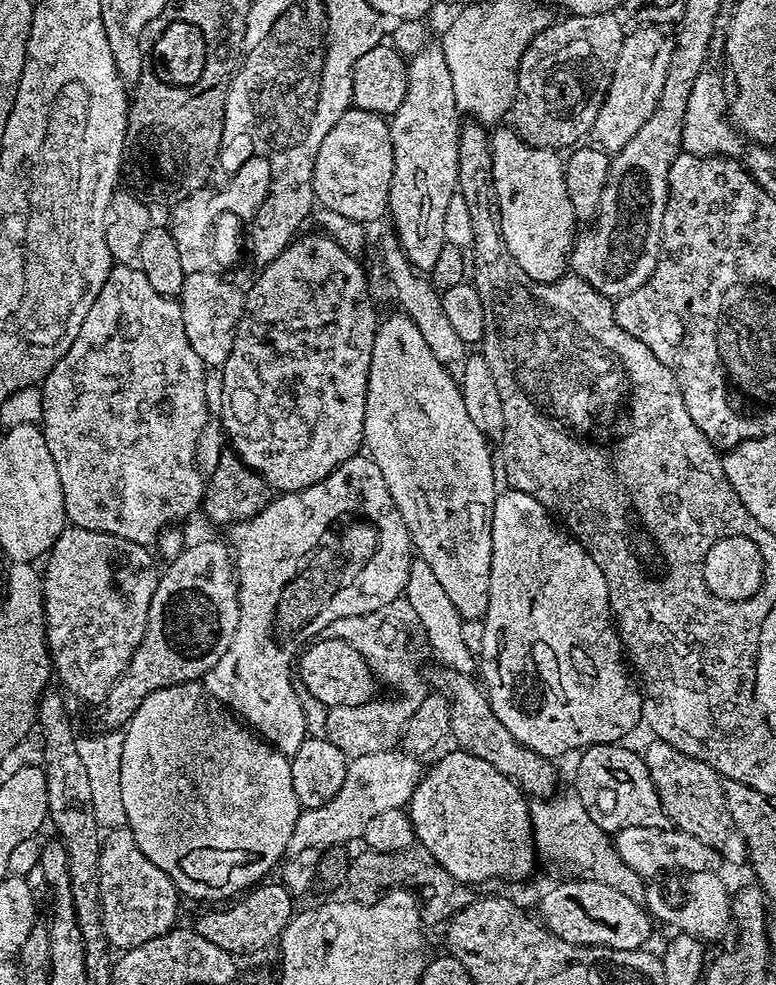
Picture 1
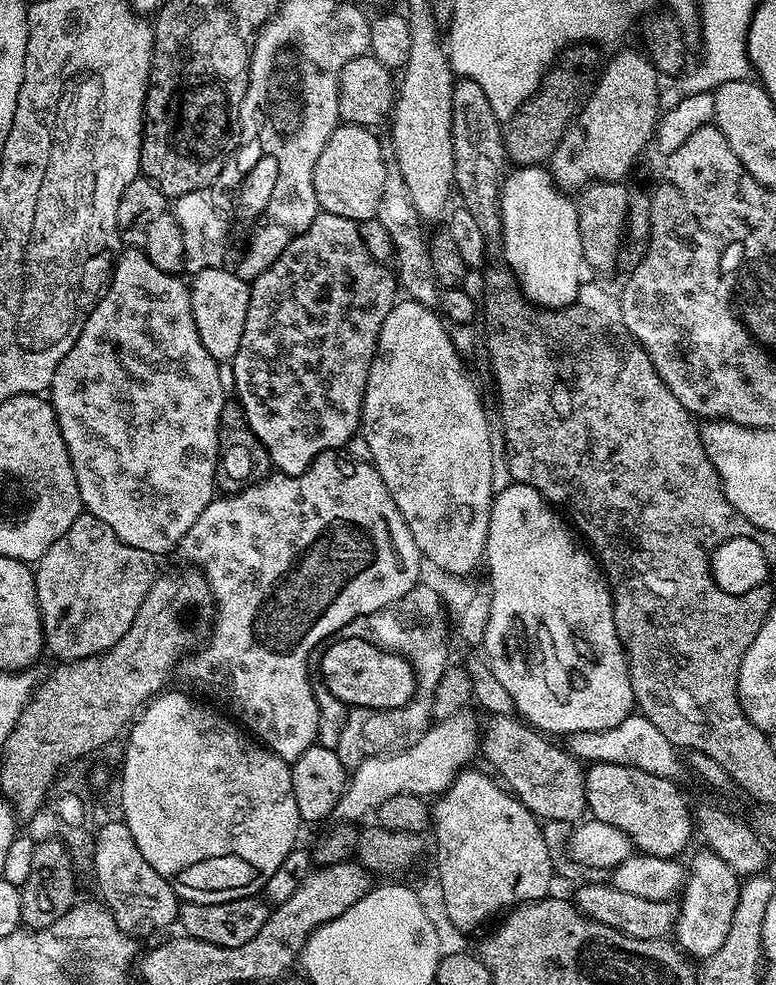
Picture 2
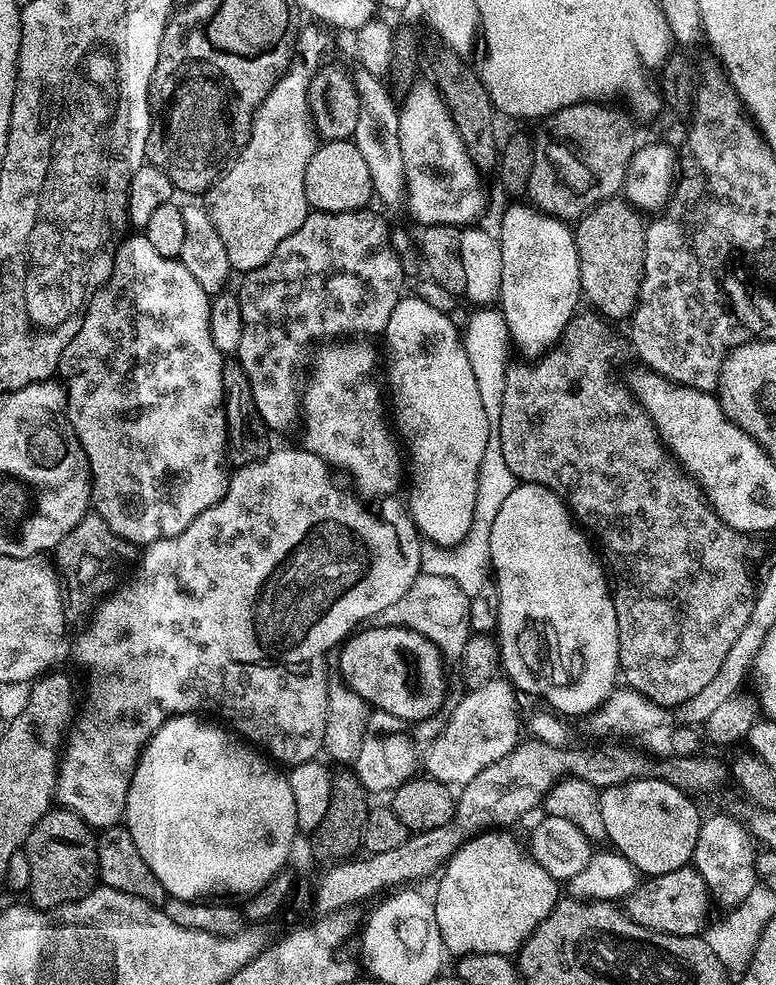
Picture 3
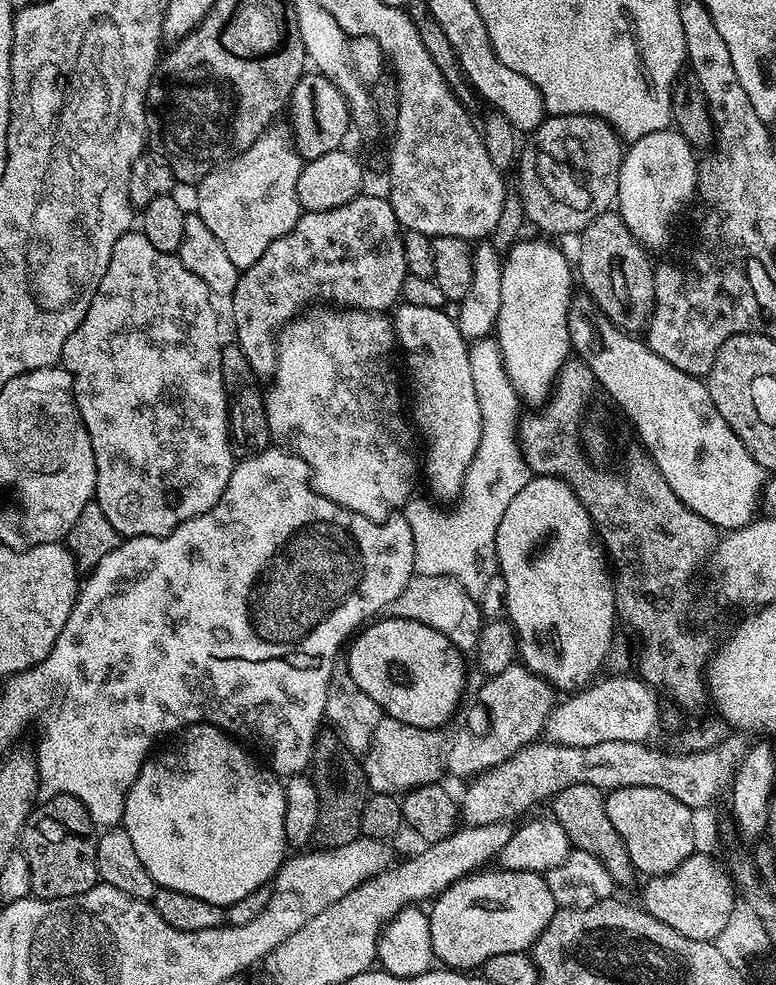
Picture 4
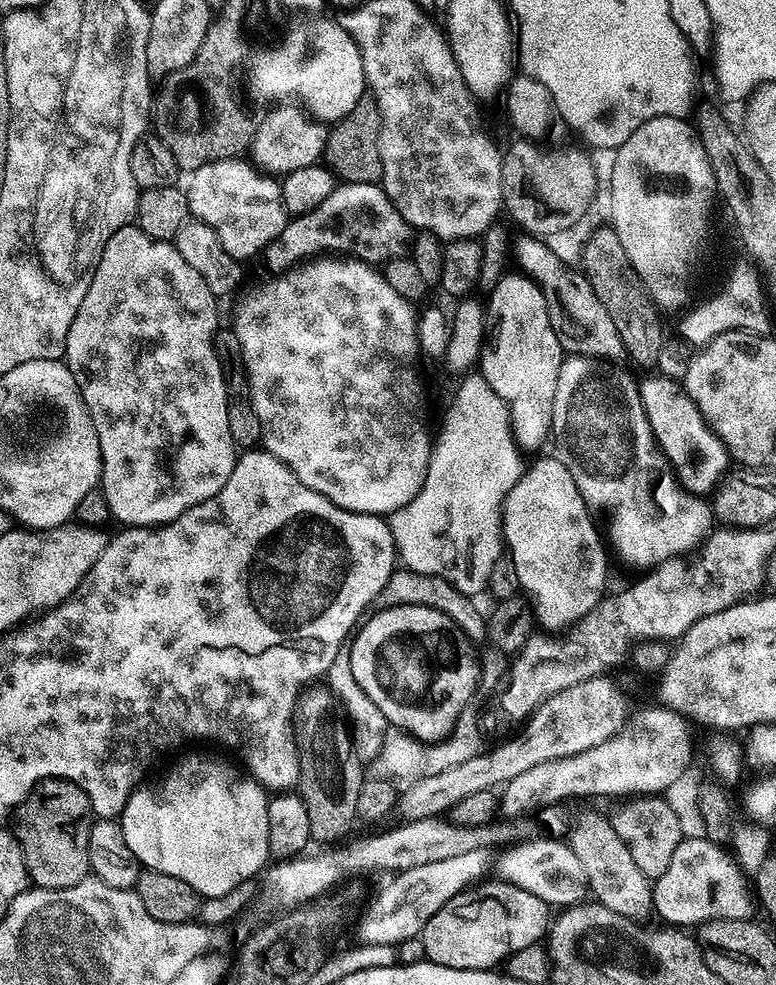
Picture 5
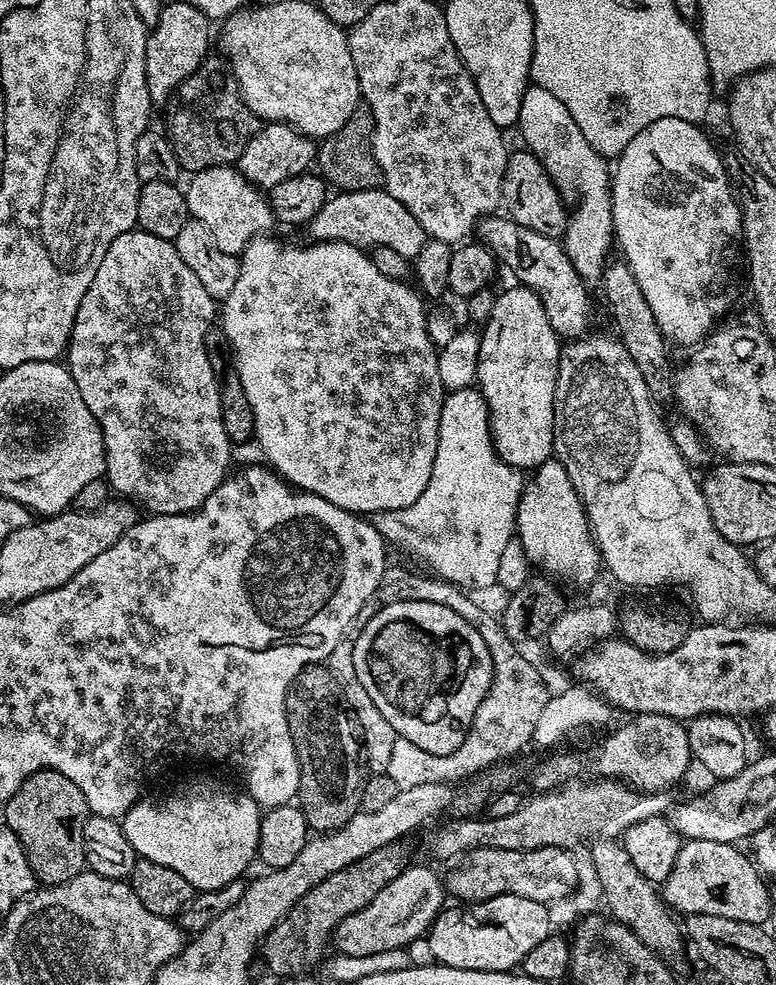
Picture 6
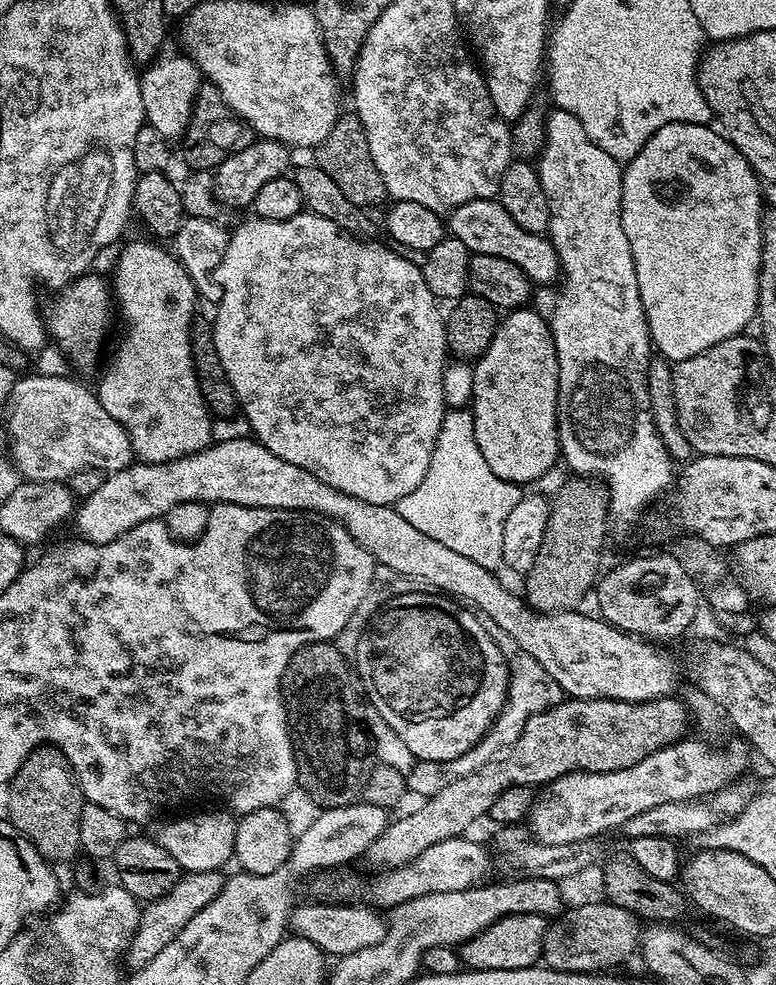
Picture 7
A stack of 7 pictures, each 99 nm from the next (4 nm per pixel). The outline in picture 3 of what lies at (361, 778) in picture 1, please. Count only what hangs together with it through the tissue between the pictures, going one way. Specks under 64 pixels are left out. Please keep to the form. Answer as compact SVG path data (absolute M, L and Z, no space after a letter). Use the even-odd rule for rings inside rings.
M493 678L484 686L469 689L451 710L446 724L440 734L435 738L426 754L425 773L433 780L447 786L463 786L480 774L490 764L504 758L519 743L518 732L522 730L515 719L516 716L516 690L511 683L504 678Z

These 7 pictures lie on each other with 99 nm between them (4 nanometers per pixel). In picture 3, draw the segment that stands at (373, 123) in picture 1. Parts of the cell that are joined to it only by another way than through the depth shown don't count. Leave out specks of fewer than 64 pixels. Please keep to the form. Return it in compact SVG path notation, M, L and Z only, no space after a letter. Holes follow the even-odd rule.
M351 139L321 143L306 166L306 198L309 209L318 212L358 212L373 203L369 167Z

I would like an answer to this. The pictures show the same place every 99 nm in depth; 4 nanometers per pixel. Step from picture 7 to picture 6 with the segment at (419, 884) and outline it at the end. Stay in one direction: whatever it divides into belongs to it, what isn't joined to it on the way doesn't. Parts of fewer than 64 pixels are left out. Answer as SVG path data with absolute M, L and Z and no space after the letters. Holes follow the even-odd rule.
M494 847L475 848L459 861L457 868L446 874L446 892L449 897L457 896L460 902L489 900L498 894L517 894L549 903L562 898L576 888L577 870L572 854L567 849L541 847L534 850L498 850Z

